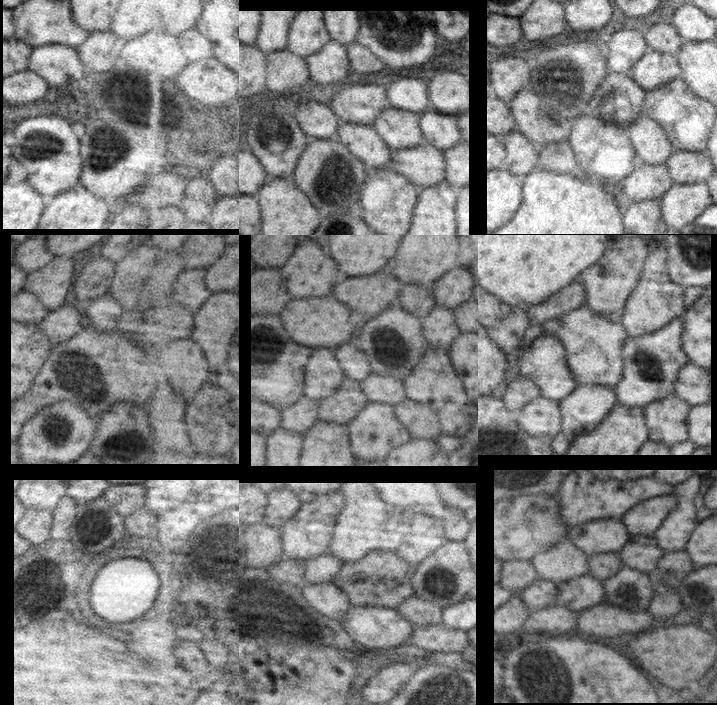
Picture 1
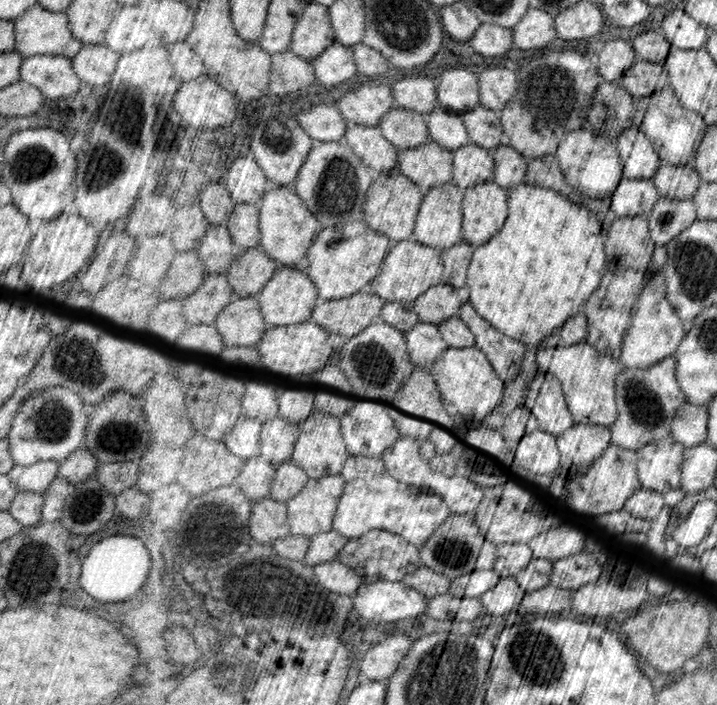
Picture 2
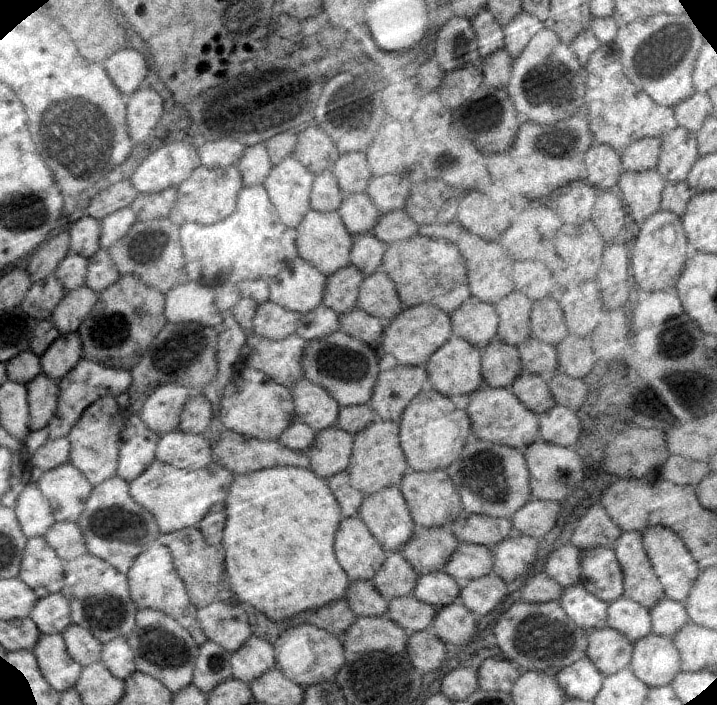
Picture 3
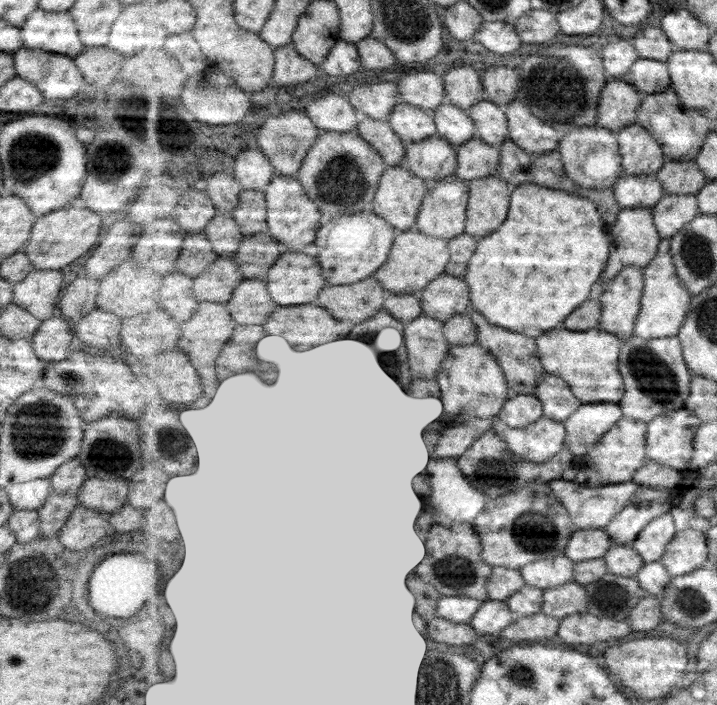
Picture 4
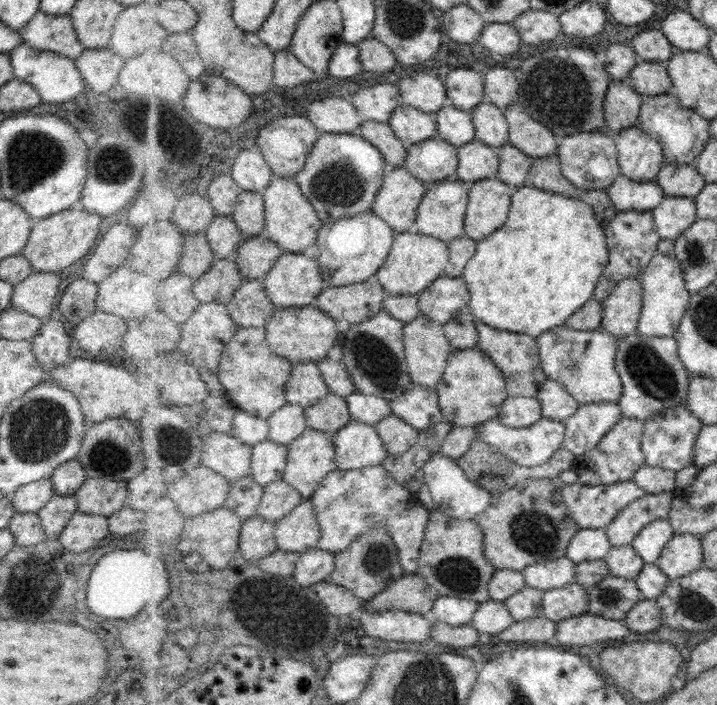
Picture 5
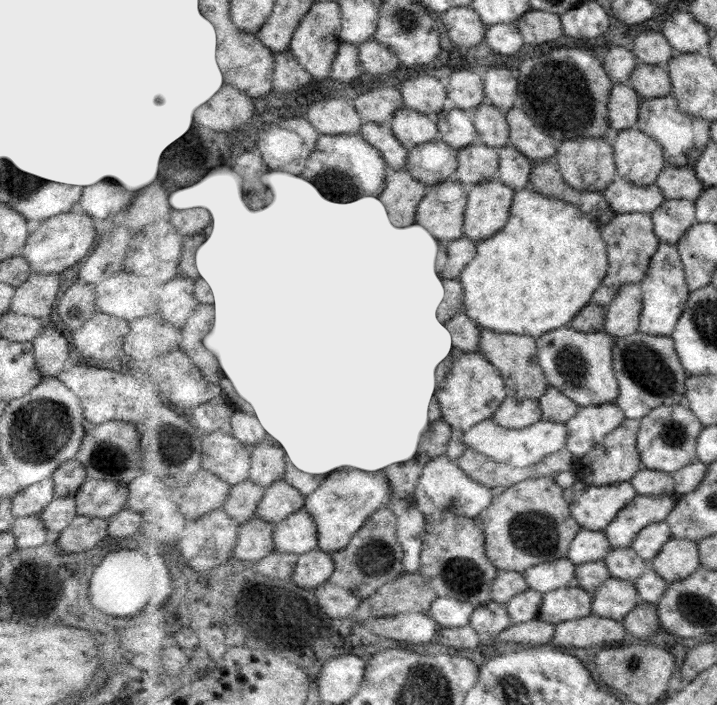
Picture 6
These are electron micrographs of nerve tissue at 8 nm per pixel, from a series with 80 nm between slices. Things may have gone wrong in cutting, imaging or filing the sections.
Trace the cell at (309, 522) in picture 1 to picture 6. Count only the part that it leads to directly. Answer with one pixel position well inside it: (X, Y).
(299, 535)

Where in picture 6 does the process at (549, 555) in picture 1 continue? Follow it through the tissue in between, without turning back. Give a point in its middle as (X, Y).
(551, 576)

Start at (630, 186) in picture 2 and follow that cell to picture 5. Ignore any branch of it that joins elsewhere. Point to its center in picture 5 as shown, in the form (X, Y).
(629, 196)

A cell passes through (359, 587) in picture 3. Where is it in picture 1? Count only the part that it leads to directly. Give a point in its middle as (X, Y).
(521, 158)

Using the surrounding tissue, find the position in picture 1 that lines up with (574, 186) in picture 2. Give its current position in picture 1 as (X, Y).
(587, 174)

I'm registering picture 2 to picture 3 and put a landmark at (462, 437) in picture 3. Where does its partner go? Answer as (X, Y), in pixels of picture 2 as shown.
(327, 238)

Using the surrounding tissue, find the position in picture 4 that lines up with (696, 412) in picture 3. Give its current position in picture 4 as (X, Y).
(140, 88)

